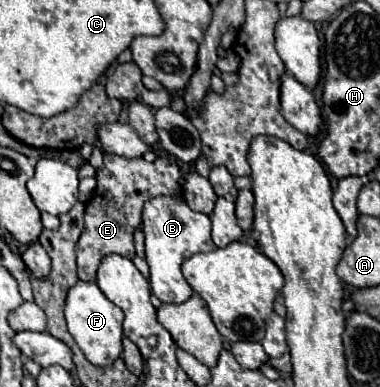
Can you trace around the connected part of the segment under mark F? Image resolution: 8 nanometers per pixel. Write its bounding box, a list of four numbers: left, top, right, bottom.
[65,282,123,366]

